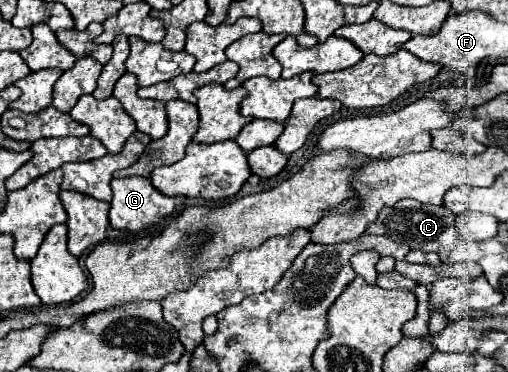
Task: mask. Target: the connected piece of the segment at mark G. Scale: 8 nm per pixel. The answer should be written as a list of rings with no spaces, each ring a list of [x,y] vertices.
[[[124,177],[124,179],[112,179],[112,207],[110,207],[110,225],[114,229],[128,229],[132,233],[146,233],[160,225],[164,219],[168,219],[186,199],[184,197],[166,197],[160,195],[150,179],[146,177]]]

